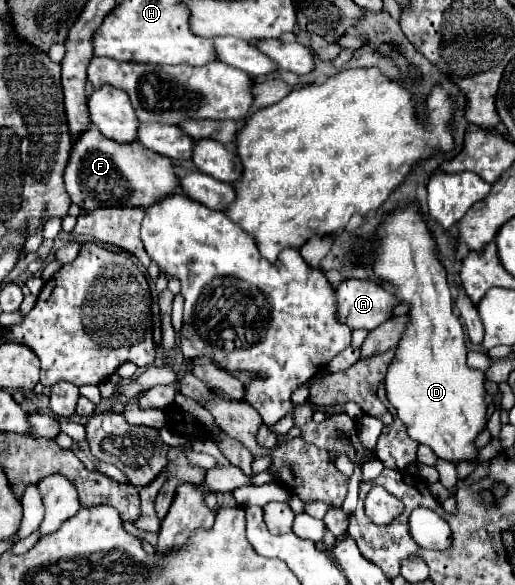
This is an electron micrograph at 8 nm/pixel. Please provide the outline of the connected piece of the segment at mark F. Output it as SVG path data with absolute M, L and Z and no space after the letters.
M91 124L71 150L71 160L65 168L65 186L71 202L75 202L81 210L121 206L147 210L155 202L175 194L179 190L179 178L167 156L143 148L139 142L113 142L105 138L95 124Z

